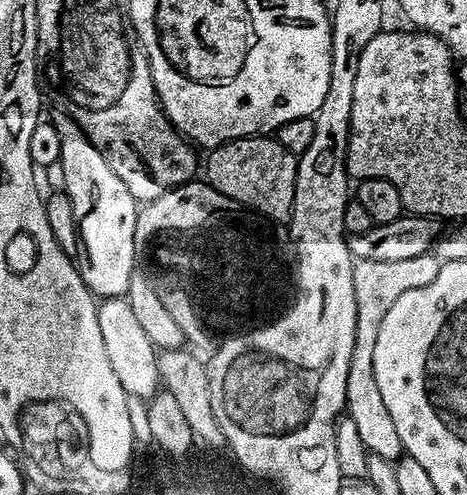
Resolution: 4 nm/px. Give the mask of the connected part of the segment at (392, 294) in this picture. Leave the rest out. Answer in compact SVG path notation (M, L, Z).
M434 252L416 255L414 259L361 259L353 264L353 303L357 303L357 331L353 335L353 359L349 359L349 375L345 383L345 413L357 426L357 435L361 435L361 443L365 443L368 454L381 455L381 459L392 463L404 456L404 451L401 435L397 435L397 427L385 408L385 399L381 399L377 375L373 375L377 331L381 331L381 322L389 312L389 307L393 307L393 303L397 303L405 291L425 287L425 283L433 283L433 279L437 279L440 264Z

